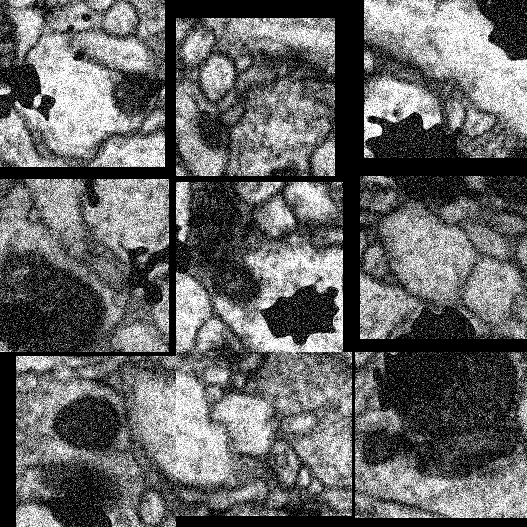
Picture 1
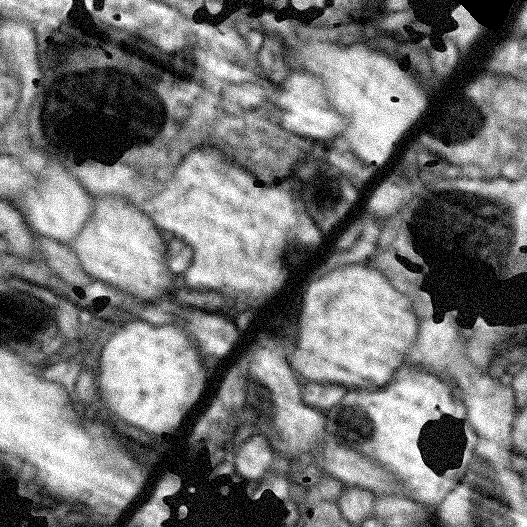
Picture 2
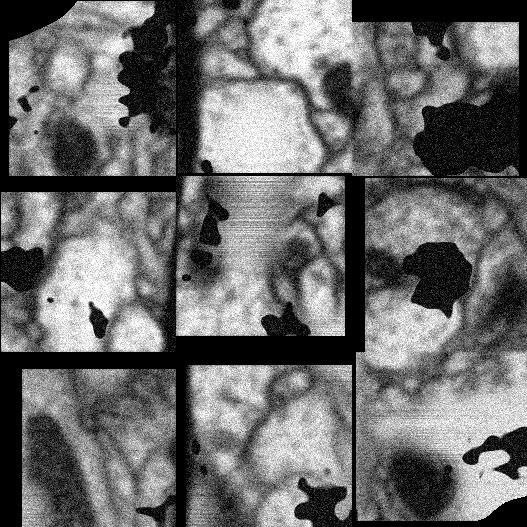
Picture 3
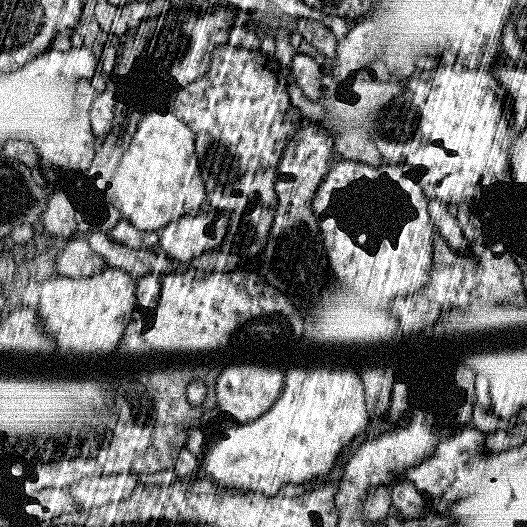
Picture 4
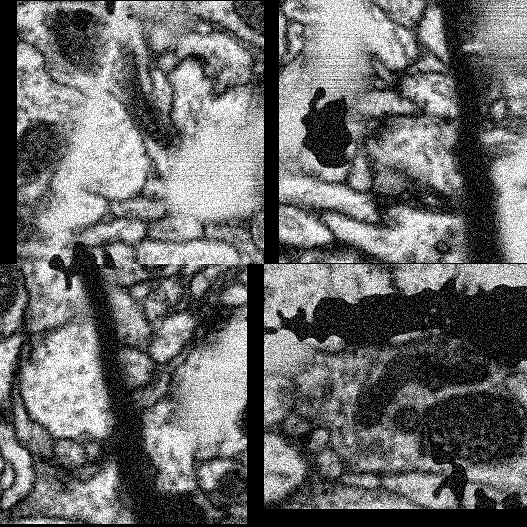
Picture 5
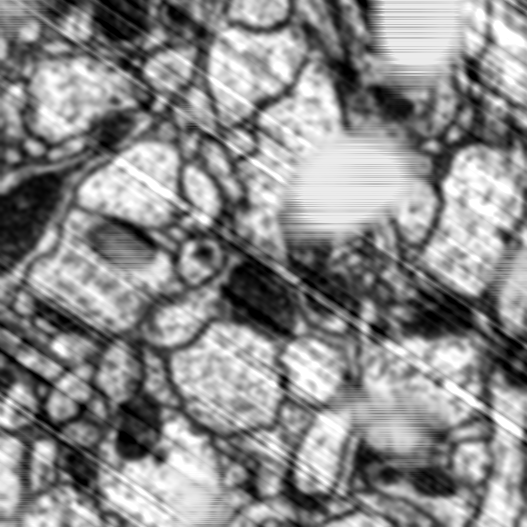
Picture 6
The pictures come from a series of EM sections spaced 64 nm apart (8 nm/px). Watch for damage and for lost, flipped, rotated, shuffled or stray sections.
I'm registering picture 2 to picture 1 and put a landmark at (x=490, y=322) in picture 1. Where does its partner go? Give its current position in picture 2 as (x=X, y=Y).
(x=67, y=176)

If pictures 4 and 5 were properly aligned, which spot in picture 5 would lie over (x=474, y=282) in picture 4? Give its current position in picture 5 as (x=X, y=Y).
(x=63, y=508)

